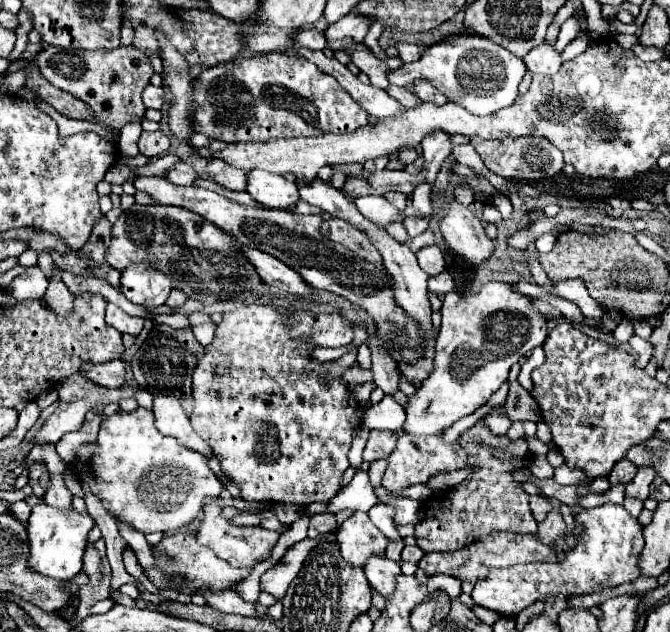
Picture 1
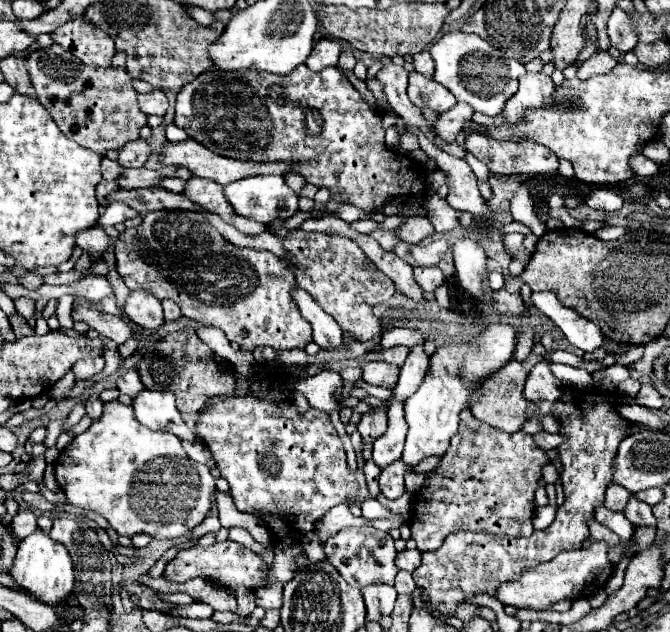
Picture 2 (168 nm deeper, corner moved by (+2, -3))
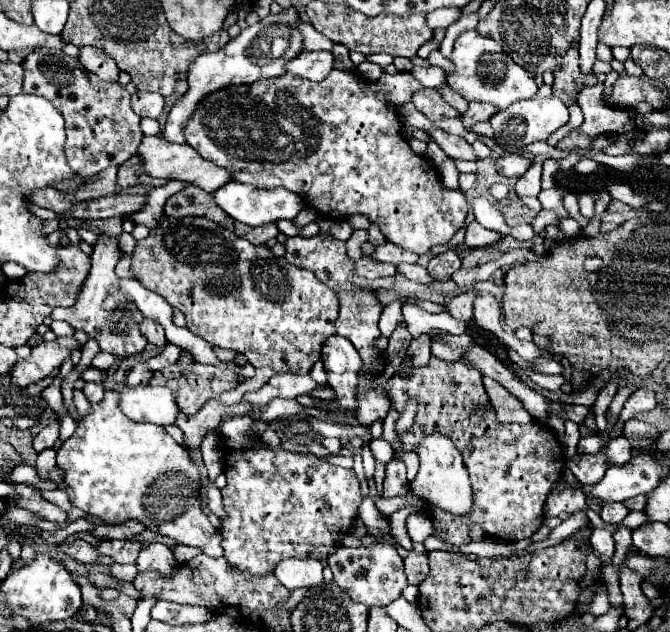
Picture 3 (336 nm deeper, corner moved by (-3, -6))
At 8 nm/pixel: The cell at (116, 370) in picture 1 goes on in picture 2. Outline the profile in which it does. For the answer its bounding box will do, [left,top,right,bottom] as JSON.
[72,358,104,380]

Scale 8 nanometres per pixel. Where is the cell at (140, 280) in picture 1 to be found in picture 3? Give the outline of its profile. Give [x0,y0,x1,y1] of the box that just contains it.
[141,319,167,347]

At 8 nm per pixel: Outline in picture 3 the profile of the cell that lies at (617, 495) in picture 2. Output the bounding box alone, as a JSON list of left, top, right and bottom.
[601,503,629,525]

